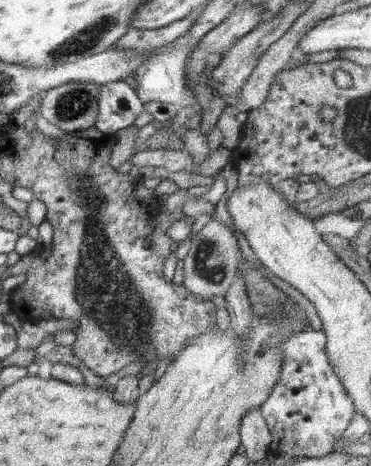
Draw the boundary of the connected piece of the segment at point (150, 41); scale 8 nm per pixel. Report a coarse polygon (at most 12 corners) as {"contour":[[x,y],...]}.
{"contour":[[182,19],[162,28],[133,28],[117,48],[137,52],[167,46],[187,34],[195,21]]}

